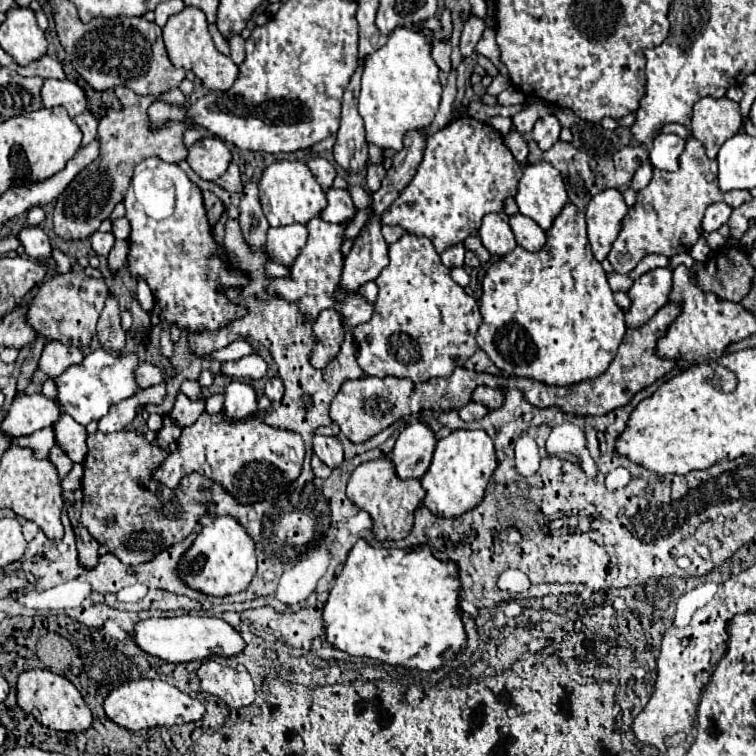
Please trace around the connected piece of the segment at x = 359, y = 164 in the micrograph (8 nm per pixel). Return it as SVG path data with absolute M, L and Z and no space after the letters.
M361 62L345 90L343 110L341 110L341 128L337 132L337 142L333 146L335 162L347 172L359 174L367 166L367 142L363 118L357 112L357 94L361 84Z

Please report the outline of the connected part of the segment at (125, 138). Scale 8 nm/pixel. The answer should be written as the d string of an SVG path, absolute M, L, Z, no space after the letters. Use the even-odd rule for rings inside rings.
M123 86L115 88L115 96L121 102L121 110L109 110L99 122L99 158L87 168L83 168L77 178L65 188L65 192L57 198L53 224L57 236L63 240L85 240L89 238L89 234L97 232L99 224L107 220L113 208L123 200L133 176L133 168L141 160L155 156L163 162L181 162L187 158L187 148L183 146L185 126L181 126L181 122L169 122L169 126L159 132L149 130L147 108L157 98L141 98L139 94L133 94L133 90Z

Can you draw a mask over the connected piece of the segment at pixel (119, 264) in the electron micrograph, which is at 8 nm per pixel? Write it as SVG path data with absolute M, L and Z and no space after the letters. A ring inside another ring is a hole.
M117 240L115 246L111 248L109 256L107 256L107 264L109 264L109 270L113 274L117 274L117 272L123 270L125 260L127 260L127 254L129 254L129 242L127 240Z

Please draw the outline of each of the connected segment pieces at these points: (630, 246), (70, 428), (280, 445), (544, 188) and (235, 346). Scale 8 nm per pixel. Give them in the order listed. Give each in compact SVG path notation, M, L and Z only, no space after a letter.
M691 136L679 158L679 170L663 172L655 168L651 182L637 192L637 202L627 210L627 216L623 218L623 232L613 242L607 260L615 272L625 274L647 254L673 256L689 252L701 236L701 218L707 206L713 202L725 202L731 208L737 208L751 198L753 196L747 190L733 190L729 194L721 194L721 190L717 190L717 162L707 158L703 144Z
M61 414L59 420L53 424L55 432L55 444L63 448L63 452L73 460L73 462L83 462L87 454L87 432L85 428L75 422L69 414Z
M203 412L195 424L183 428L177 448L151 472L151 478L169 488L177 488L183 476L199 472L221 484L237 502L255 504L285 492L285 488L299 478L303 456L305 444L297 432L273 428L257 416L233 420L225 412L215 416Z
M539 162L523 168L515 200L523 216L537 222L543 230L549 230L569 198L561 172L547 162Z
M235 340L235 342L231 342L229 346L225 346L221 350L205 354L203 358L207 358L207 360L219 360L219 362L223 362L223 360L239 360L239 358L251 354L251 352L253 352L253 346L249 342Z

